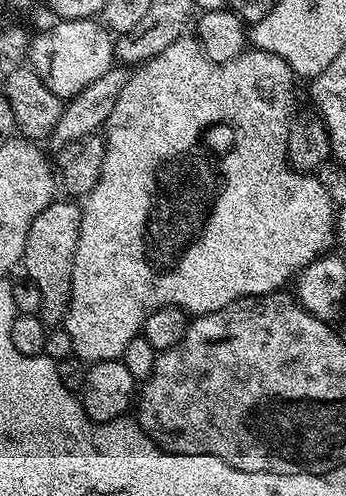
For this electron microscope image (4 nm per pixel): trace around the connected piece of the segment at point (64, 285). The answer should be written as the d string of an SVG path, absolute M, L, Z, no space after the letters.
M55 200L32 220L32 228L28 228L28 240L24 240L21 269L26 269L25 277L40 288L40 315L47 327L54 328L65 323L66 313L70 307L70 293L72 292L72 264L76 244L80 236L80 220L82 206L77 201Z

